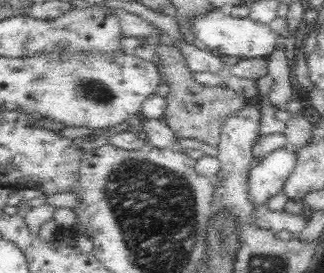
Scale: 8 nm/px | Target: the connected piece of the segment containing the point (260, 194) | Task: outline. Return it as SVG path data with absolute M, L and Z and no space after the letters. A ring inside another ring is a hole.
M284 146L280 147L280 149L274 149L274 151L266 153L264 157L257 159L257 164L252 167L248 175L248 194L250 194L250 200L254 202L254 209L257 210L258 214L265 209L264 203L266 203L266 200L281 191L284 182L288 179L296 165L296 151L289 151Z

